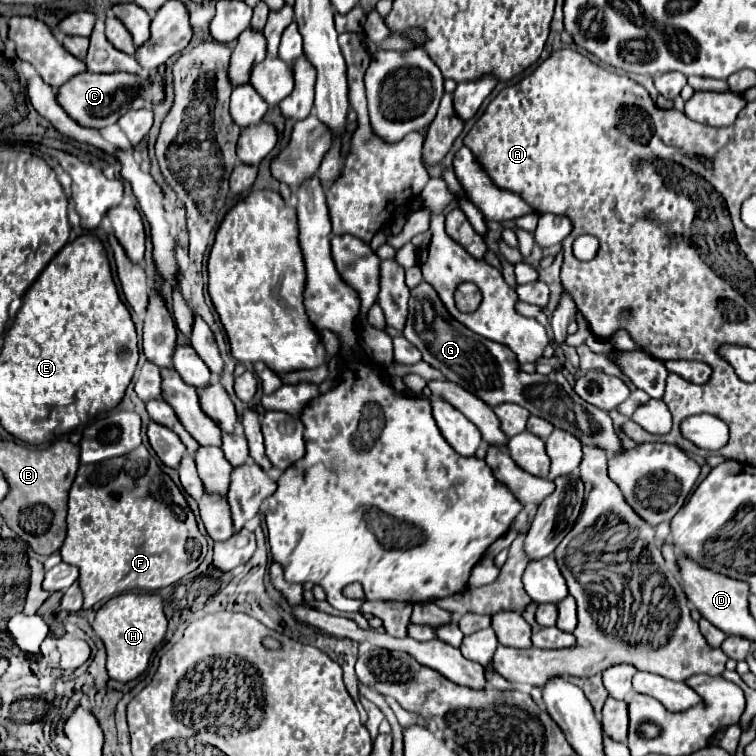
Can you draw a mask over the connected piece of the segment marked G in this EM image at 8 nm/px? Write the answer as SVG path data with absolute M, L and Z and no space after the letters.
M422 281L410 291L410 315L404 327L404 337L422 353L422 359L442 371L442 375L488 403L496 407L500 403L516 403L530 411L530 415L542 417L554 427L568 431L582 445L596 445L610 453L622 453L622 441L612 425L612 419L606 411L580 399L572 385L566 381L562 371L552 371L548 375L524 373L518 367L516 355L506 345L480 337L458 323L442 305L436 291Z

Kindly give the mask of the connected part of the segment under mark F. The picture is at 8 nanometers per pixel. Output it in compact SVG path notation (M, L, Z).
M144 445L120 459L80 465L70 489L66 523L68 531L60 555L64 563L80 569L78 583L84 595L84 609L126 591L156 591L168 587L192 573L206 557L206 537L200 533L192 509Z

